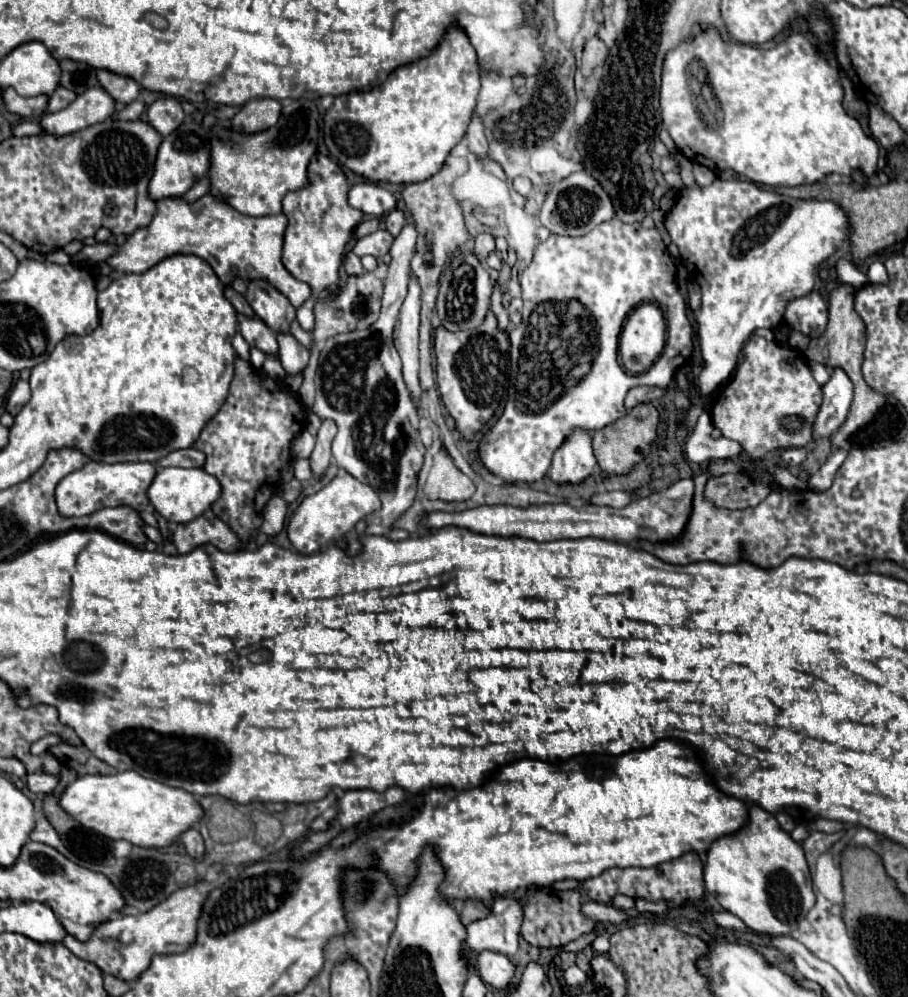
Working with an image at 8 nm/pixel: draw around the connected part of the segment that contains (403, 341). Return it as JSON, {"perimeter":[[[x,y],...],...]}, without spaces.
{"perimeter":[[[411,275],[409,281],[409,293],[401,305],[399,319],[395,325],[395,347],[401,355],[403,361],[403,377],[405,383],[415,399],[421,395],[419,387],[419,353],[417,353],[417,343],[419,343],[419,309],[421,309],[421,287],[417,283],[417,277]]]}

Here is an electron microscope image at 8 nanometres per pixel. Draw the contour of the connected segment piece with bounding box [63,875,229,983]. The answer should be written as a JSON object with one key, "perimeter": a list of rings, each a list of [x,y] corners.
{"perimeter":[[[221,875],[217,883],[197,883],[193,887],[183,887],[167,897],[163,903],[153,907],[143,915],[115,915],[107,923],[99,925],[89,941],[81,943],[75,937],[65,937],[65,947],[83,961],[97,965],[105,975],[113,975],[121,981],[137,979],[151,963],[153,955],[171,955],[183,953],[193,941],[197,931],[197,919],[201,913],[201,905],[211,889],[225,883],[229,877]]]}

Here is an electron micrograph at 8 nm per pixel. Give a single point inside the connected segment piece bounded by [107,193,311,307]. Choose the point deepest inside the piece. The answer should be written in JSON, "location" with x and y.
{"location":[235,245]}

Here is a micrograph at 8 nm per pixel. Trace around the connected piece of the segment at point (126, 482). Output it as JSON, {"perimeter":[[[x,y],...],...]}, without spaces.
{"perimeter":[[[87,463],[83,469],[73,471],[61,479],[55,489],[55,501],[61,517],[83,517],[91,515],[105,507],[129,505],[137,511],[143,511],[149,505],[147,489],[155,477],[157,469],[153,463]]]}

